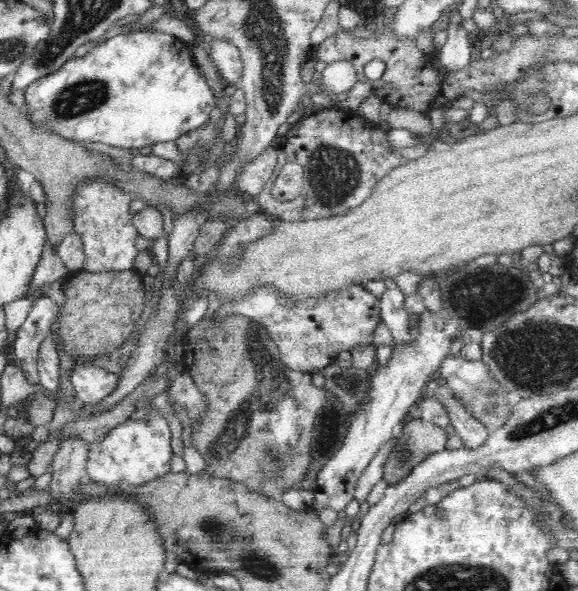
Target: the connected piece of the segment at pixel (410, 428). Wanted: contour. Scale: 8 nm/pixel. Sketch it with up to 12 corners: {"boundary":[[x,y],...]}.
{"boundary":[[410,418],[384,463],[382,478],[402,481],[416,465],[445,451],[446,431]]}

